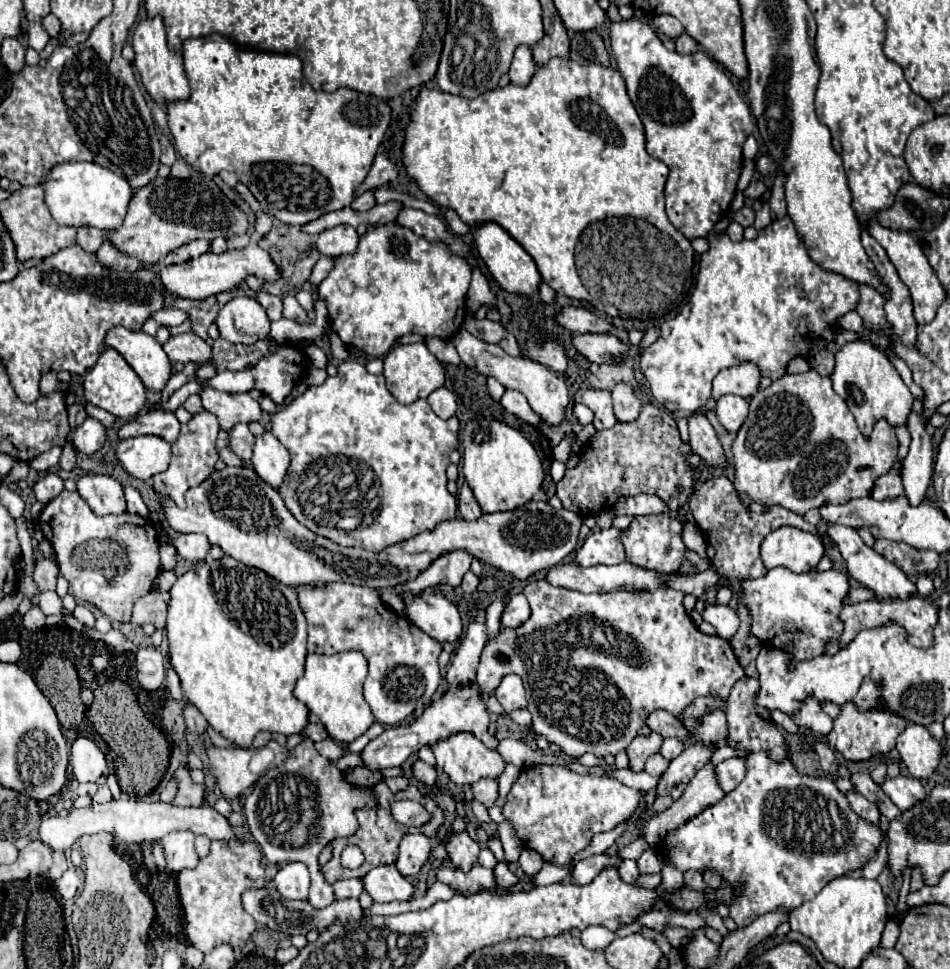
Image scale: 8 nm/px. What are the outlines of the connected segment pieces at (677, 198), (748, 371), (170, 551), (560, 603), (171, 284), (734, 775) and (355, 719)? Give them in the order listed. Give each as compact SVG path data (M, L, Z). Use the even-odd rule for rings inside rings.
M634 18L614 22L610 26L610 36L612 52L626 82L628 96L646 128L646 148L652 156L660 158L670 168L670 178L666 182L666 214L674 228L680 230L688 240L706 236L712 226L726 216L734 198L742 172L742 144L754 130L752 112L732 86L730 78L706 52L698 50L690 56L670 52L646 22Z
M750 362L720 370L712 382L712 398L718 400L724 394L750 398L758 392L758 382L760 382L760 370Z
M160 544L160 564L164 570L174 570L176 566L176 548L172 544Z
M530 580L524 588L532 616L518 628L502 628L500 634L486 644L476 684L482 696L490 696L506 674L518 674L524 680L532 728L548 742L554 742L570 758L592 752L598 758L616 756L624 750L644 726L648 712L666 710L680 716L684 706L700 696L716 696L726 700L732 684L746 674L738 664L728 640L702 634L682 606L684 594L672 588L656 592L632 594L626 590L608 594L582 594L568 588L556 588L542 580Z
M238 182L236 190L242 199L249 204L257 218L255 232L253 236L251 236L250 244L244 246L244 248L228 248L228 250L222 252L222 254L206 252L204 256L192 258L192 260L184 262L184 264L176 264L176 266L166 266L166 268L162 268L162 270L160 270L160 278L162 278L162 284L166 286L166 290L168 290L170 294L174 292L174 294L178 294L180 298L202 300L202 298L208 298L208 296L214 296L214 294L220 294L220 292L238 288L248 276L256 276L256 278L266 280L266 282L276 282L276 280L280 278L280 270L278 270L278 266L272 262L270 254L256 244L270 231L272 221L269 220L269 216L261 210L259 202L243 183Z
M728 758L716 764L716 780L724 792L734 790L746 776L746 766L742 758Z
M342 652L342 654L308 654L304 676L294 684L294 696L306 704L310 714L318 716L326 726L332 740L348 744L362 736L372 724L374 716L368 702L362 696L362 684L368 674L368 662L362 652Z

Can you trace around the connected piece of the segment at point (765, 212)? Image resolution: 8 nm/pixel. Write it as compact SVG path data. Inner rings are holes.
M766 202L763 204L762 208L756 212L754 227L756 228L756 230L760 231L771 224L771 222L772 220L770 216L770 207L769 203Z

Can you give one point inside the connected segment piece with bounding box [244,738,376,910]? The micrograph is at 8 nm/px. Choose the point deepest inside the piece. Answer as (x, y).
(319, 803)

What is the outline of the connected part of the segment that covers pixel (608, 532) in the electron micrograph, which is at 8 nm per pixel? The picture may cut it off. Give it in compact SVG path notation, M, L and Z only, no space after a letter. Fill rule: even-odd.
M606 528L592 532L582 548L576 552L576 564L580 566L596 566L596 564L620 564L626 560L624 546L620 542L620 530Z

